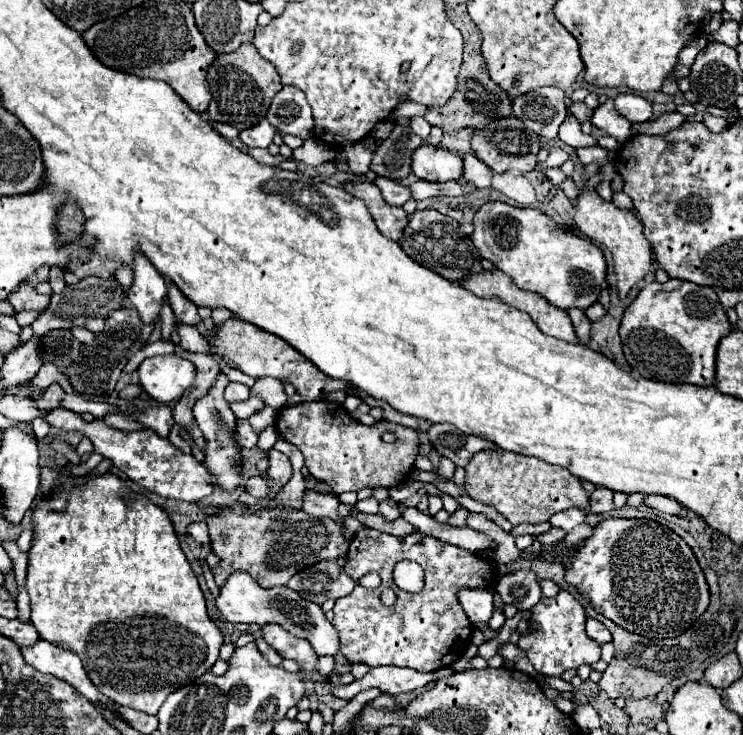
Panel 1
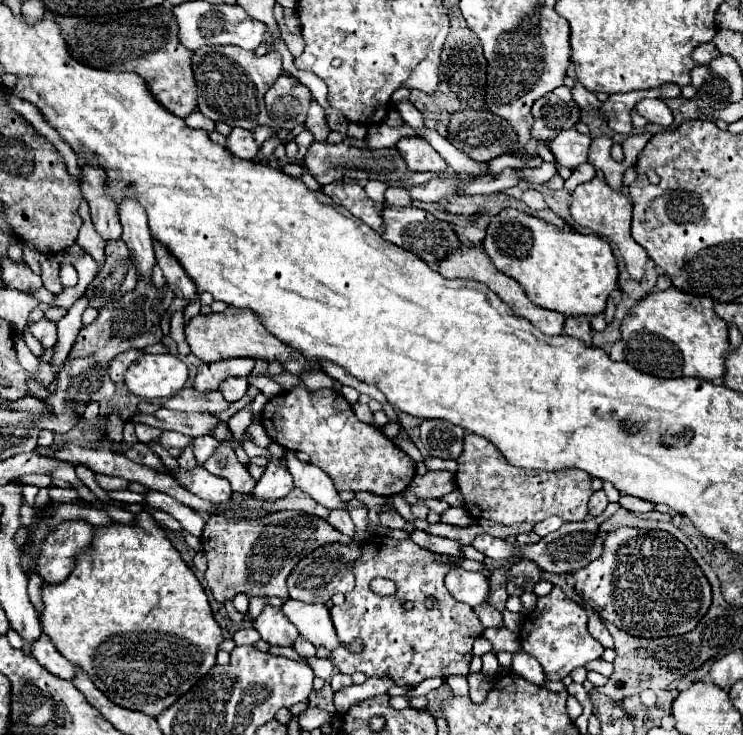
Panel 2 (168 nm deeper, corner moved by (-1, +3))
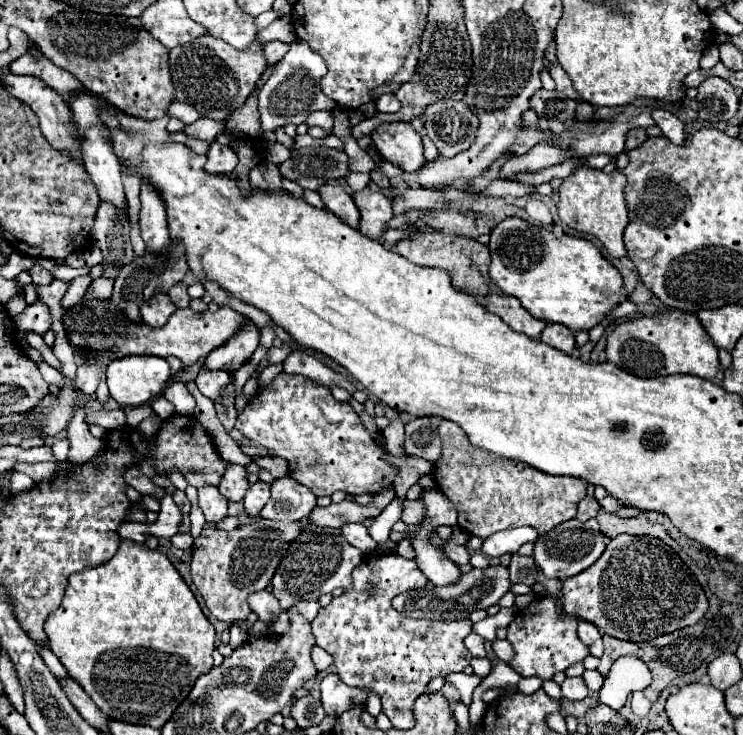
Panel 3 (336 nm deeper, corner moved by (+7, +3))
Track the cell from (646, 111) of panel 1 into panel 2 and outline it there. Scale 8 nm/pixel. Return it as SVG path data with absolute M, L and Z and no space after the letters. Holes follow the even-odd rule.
M642 99L634 105L634 109L636 109L636 113L640 113L650 123L670 125L674 121L672 111L668 109L668 105L662 99Z

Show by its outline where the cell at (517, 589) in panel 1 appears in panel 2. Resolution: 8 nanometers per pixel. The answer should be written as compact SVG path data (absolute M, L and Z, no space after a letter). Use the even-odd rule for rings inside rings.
M522 559L518 563L514 563L508 569L508 583L506 583L506 591L508 595L516 595L522 597L524 593L532 593L534 585L540 581L540 569L536 563Z

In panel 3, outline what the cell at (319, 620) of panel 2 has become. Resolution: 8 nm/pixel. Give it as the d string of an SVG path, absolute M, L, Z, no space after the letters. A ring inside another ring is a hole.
M298 601L296 607L298 607L298 611L300 611L308 621L314 621L314 617L318 615L320 603L318 603L318 601Z

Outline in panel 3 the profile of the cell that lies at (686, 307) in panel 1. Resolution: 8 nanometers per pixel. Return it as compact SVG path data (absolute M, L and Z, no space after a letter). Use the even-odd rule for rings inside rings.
M668 311L664 315L640 317L620 323L606 339L606 359L618 365L622 371L644 379L664 377L672 373L688 373L702 379L714 379L720 369L718 349L708 333L700 329L698 317L682 311Z

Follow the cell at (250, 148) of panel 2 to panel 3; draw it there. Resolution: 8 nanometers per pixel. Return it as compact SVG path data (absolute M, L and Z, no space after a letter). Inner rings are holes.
M214 141L208 147L208 151L206 151L206 165L204 165L206 173L228 175L228 173L234 171L236 165L238 165L238 157L228 145L222 145L222 143Z

